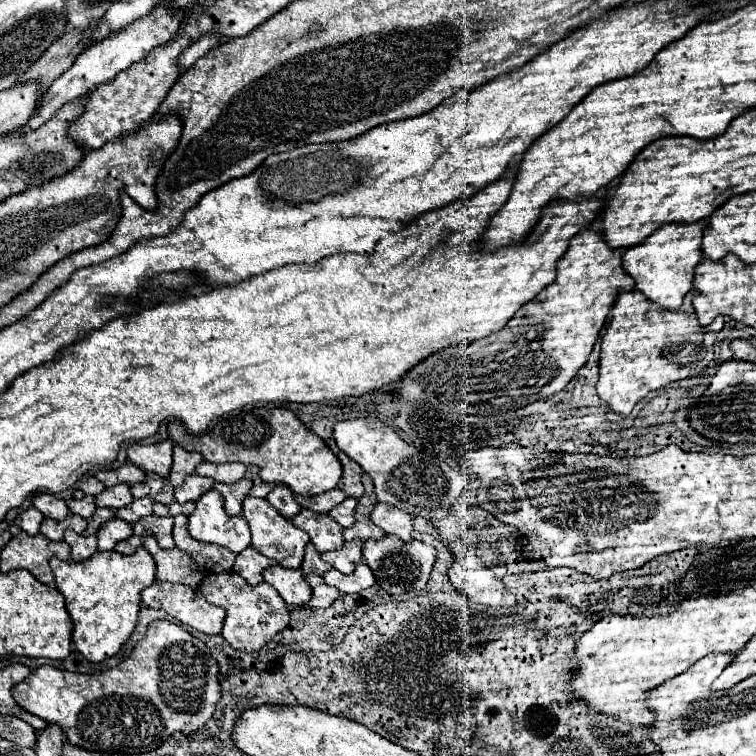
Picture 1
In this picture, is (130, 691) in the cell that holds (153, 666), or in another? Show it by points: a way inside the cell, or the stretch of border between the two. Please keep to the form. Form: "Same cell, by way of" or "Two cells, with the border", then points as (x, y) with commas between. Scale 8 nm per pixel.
Same cell, by way of (143, 678)

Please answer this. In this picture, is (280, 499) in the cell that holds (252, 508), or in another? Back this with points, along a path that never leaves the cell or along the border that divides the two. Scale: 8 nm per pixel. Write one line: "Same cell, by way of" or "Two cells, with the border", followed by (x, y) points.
Two cells, with the border (265, 498), (273, 507), (275, 507), (275, 509), (277, 509), (279, 513), (281, 513), (283, 517), (286, 517), (287, 519), (291, 520)

